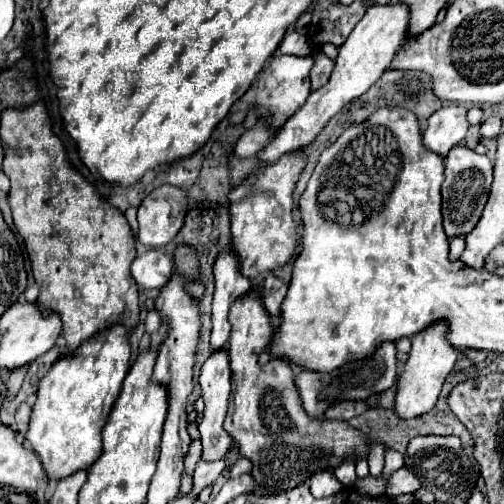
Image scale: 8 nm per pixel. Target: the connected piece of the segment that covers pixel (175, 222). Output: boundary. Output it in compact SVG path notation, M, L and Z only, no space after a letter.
M163 185L149 193L139 211L139 235L137 241L147 247L165 247L169 245L179 229L185 223L187 215L187 191Z

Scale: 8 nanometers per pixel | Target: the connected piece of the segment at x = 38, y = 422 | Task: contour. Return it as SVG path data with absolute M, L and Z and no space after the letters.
M113 325L91 341L85 341L73 357L55 361L41 379L25 439L39 455L49 479L61 481L97 461L97 453L101 453L101 429L105 427L117 393L121 393L129 357L129 333L123 325Z

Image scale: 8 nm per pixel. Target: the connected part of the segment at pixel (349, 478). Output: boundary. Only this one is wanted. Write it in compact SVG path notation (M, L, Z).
M345 461L341 467L335 469L335 477L341 481L341 485L351 487L351 485L357 481L357 475L355 475L355 463L353 463L353 461Z

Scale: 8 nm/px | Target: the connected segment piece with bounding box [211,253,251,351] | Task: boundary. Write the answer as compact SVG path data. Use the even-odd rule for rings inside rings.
M221 253L217 263L215 263L215 295L213 295L213 311L211 311L211 321L213 321L213 331L211 331L211 349L213 351L221 351L225 349L225 343L229 339L229 333L231 333L231 325L229 325L229 309L233 305L233 301L245 297L251 289L251 281L245 279L241 273L239 273L239 263L237 263L237 257L235 253Z

